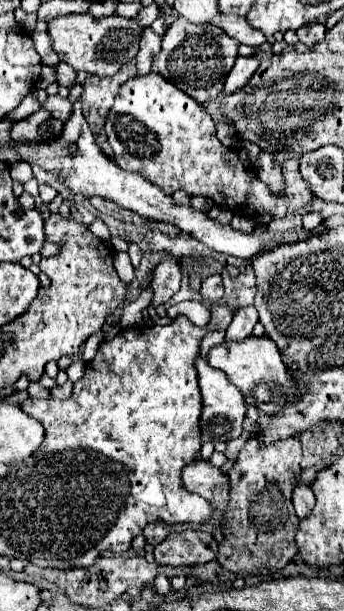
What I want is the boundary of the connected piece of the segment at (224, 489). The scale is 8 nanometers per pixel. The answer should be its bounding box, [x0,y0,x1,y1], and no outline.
[182,459,230,534]

